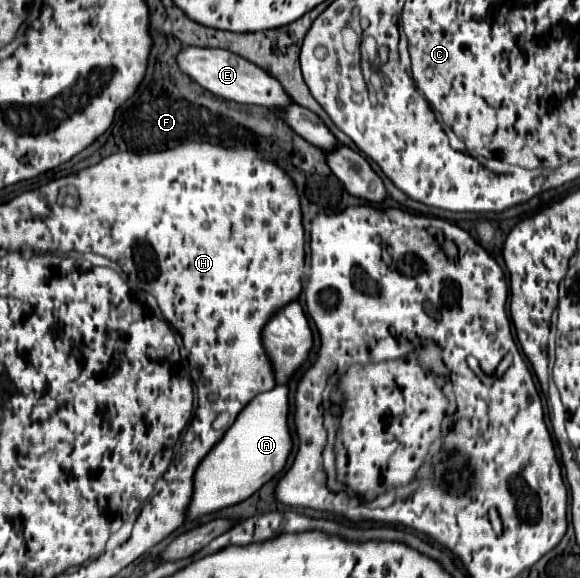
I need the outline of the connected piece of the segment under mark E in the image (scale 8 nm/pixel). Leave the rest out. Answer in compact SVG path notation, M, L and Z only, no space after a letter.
M182 46L182 50L178 52L176 62L178 62L180 72L188 74L194 82L204 86L204 90L212 92L214 96L234 100L234 102L240 102L240 104L260 104L260 106L266 106L270 110L274 110L276 106L290 104L290 96L282 90L278 80L274 80L270 74L266 74L256 64L244 60L242 56L232 54L230 50Z

